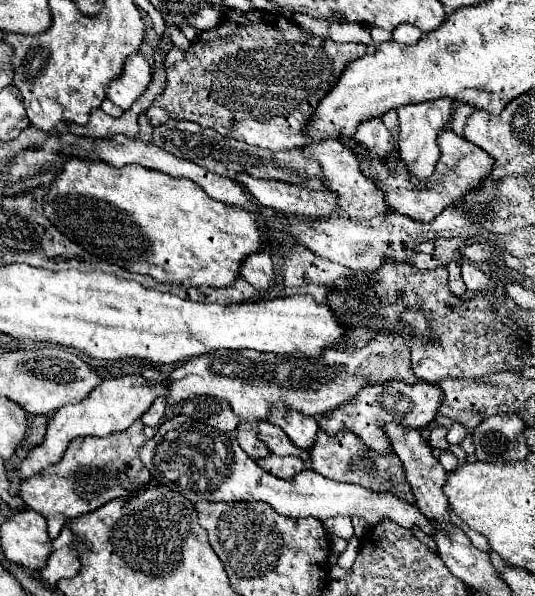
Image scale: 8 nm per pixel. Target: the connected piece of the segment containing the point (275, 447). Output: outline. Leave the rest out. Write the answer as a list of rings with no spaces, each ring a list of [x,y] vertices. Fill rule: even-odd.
[[[269,421],[259,423],[259,439],[269,447],[269,451],[273,455],[295,455],[295,457],[301,457],[303,461],[307,461],[307,453],[299,453],[299,449],[295,449],[295,445],[291,445],[291,441],[287,441],[287,435],[283,433],[283,429],[279,429],[277,425],[273,425]]]

